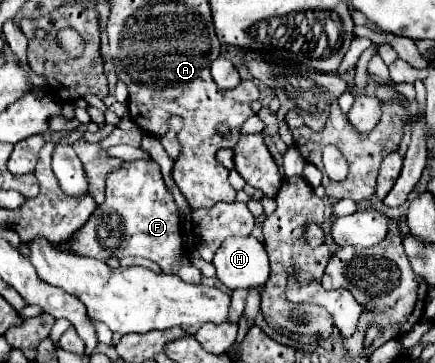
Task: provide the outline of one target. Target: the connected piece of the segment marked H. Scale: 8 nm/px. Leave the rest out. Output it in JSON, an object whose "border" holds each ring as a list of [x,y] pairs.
{"border":[[[252,235],[226,239],[216,251],[212,263],[216,267],[216,277],[230,291],[264,285],[270,275],[266,249]]]}

